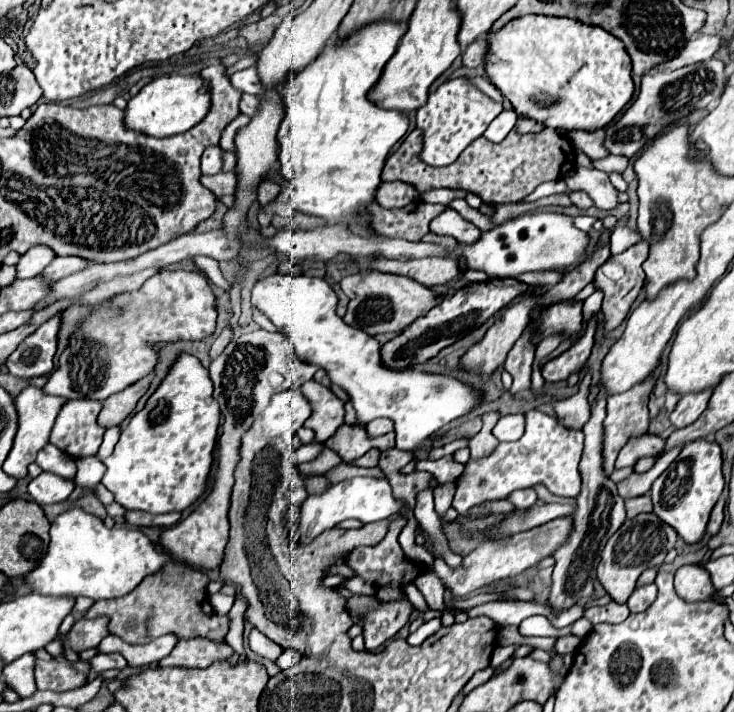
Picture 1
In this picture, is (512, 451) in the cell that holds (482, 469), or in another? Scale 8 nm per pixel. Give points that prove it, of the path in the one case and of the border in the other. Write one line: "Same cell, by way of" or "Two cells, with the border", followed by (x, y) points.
Same cell, by way of (504, 450), (511, 445)

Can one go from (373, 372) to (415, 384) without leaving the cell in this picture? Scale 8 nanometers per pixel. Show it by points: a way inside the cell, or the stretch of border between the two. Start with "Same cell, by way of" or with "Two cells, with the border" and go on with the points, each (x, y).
Same cell, by way of (394, 378)

